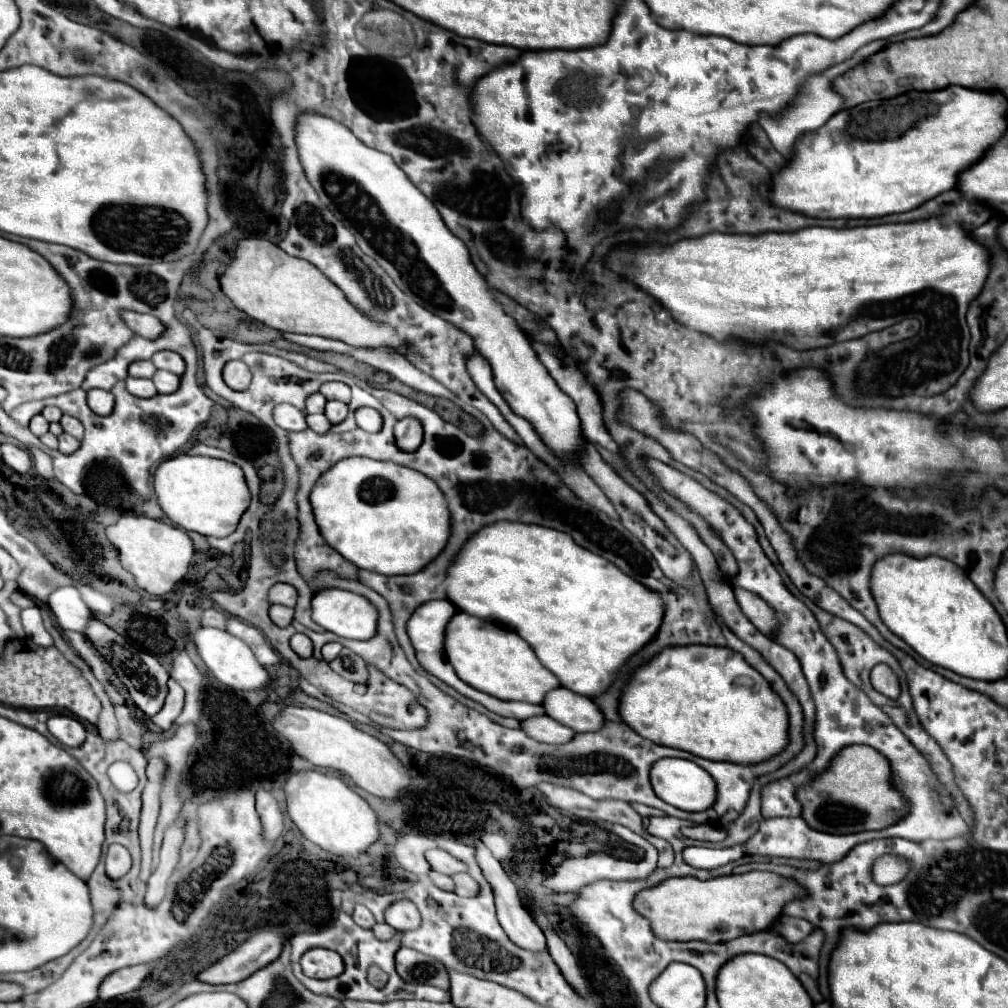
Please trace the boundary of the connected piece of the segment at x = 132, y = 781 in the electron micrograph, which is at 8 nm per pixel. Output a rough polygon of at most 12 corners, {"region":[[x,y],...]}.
{"region":[[125,761],[109,767],[109,779],[119,791],[133,791],[137,775]]}

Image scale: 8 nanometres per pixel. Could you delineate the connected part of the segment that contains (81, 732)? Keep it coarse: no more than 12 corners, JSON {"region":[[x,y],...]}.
{"region":[[53,715],[47,727],[67,747],[85,741],[85,729],[71,715]]}

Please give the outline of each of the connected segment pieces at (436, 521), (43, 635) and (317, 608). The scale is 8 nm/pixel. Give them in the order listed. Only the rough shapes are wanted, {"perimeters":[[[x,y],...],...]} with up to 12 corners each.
{"perimeters":[[[341,459],[311,503],[359,569],[413,575],[451,537],[437,483]],[[39,607],[23,609],[27,639],[41,647],[54,644]],[[315,593],[313,621],[343,639],[377,635],[377,609],[363,595]]]}

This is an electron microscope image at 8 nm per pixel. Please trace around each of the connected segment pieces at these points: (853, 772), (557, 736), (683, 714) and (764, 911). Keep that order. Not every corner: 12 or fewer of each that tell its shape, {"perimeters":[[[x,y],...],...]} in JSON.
{"perimeters":[[[845,747],[797,791],[825,833],[879,831],[909,813],[885,755]],[[541,715],[523,721],[529,737],[543,743],[569,743],[573,731]],[[729,647],[663,649],[619,713],[659,745],[759,763],[785,703]],[[751,871],[667,879],[635,909],[661,939],[769,929],[805,889]]]}

